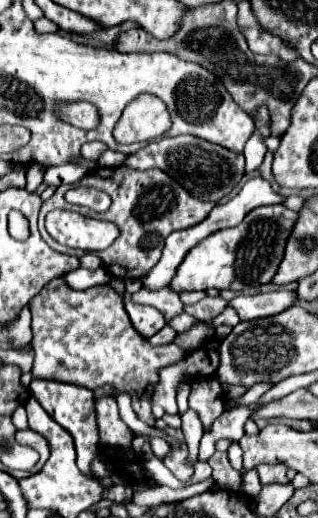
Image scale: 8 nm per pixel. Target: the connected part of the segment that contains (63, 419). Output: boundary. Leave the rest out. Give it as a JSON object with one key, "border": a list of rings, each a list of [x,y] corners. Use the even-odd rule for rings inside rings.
{"border":[[[34,378],[30,382],[30,394],[40,402],[40,406],[74,438],[76,446],[76,464],[82,472],[90,474],[90,462],[100,454],[100,438],[98,438],[98,424],[94,416],[94,394],[88,388],[66,384],[66,382],[56,382],[56,380],[44,380],[44,378]]]}

